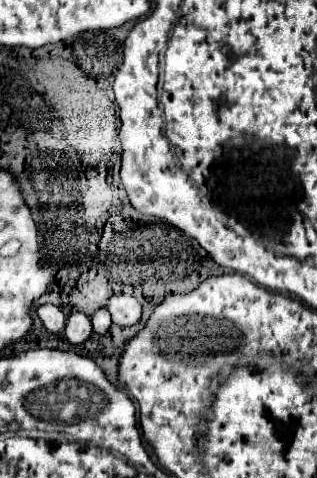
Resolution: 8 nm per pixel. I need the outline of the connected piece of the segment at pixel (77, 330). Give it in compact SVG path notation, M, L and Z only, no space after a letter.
M74 311L70 317L68 317L68 323L66 323L66 329L64 329L64 335L70 343L74 345L80 345L84 341L90 339L92 335L92 323L90 323L90 317L86 317L84 313L78 313Z

